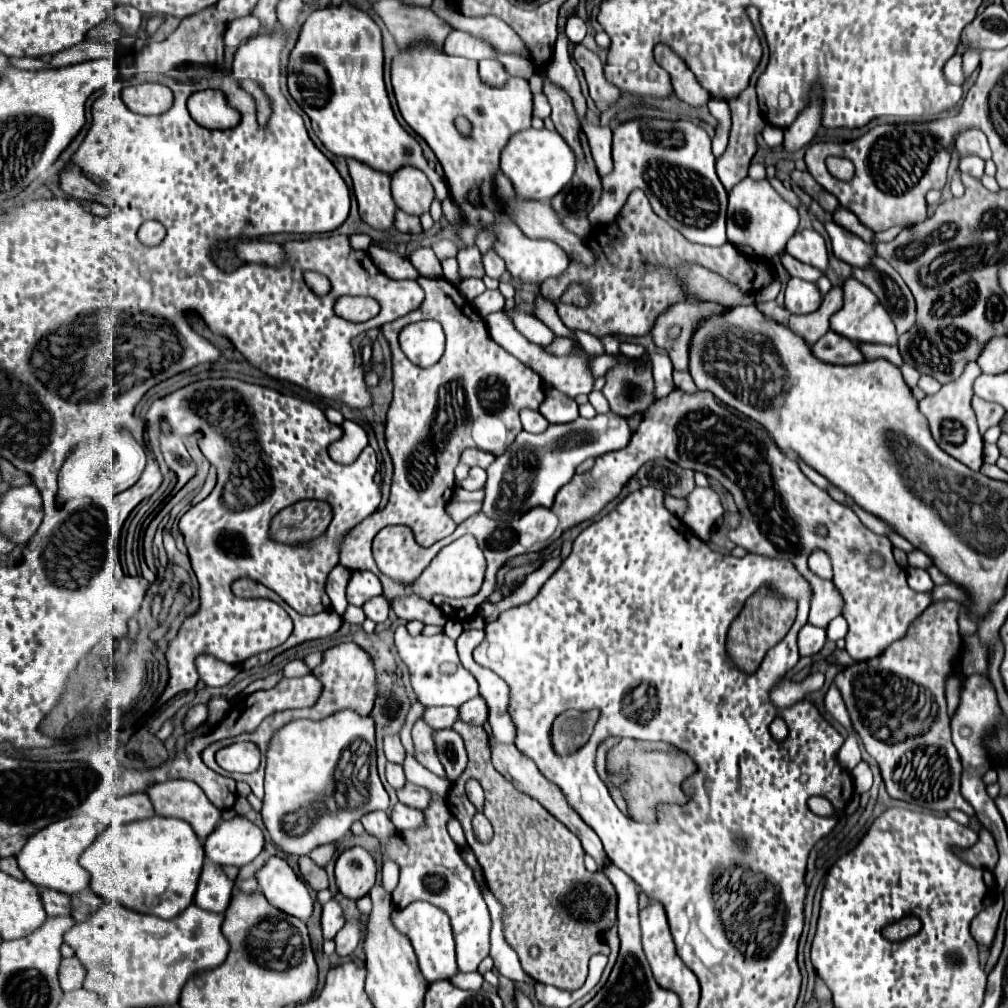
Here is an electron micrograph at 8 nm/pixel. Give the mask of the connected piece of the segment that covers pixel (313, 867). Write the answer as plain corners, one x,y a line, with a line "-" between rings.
300,857
298,859
300,863
300,873
302,877
306,879
306,883
314,889
314,891
322,891
322,889
328,889
328,875
322,867
318,867
310,857

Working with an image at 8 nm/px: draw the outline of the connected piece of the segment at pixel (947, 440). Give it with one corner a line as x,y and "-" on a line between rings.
968,363
966,371
962,373
960,379
956,379
948,385
942,385
942,389
938,393
928,395
922,401
918,401
918,409
928,419
936,445
942,451
946,451
948,455
952,455
954,459
958,459
960,463
964,463
966,467
970,467
972,471
978,471
982,465
982,435
978,433
976,415
970,405
972,383
978,375
980,375
980,367
976,363

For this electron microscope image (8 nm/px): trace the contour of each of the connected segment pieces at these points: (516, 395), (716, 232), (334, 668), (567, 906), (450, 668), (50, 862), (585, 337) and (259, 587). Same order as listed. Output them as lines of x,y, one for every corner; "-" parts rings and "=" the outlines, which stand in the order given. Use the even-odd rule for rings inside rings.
418,277
416,281
426,291
422,307
382,327
392,349
394,365
394,403
386,417
386,445
394,461
390,501
386,509
372,513
356,525
340,549
340,565
346,569
376,573
384,589
382,597
388,603
406,595
430,599
430,591
406,591
408,585
400,585
386,575
380,575
372,557
372,539
376,533
386,525
408,525
414,531
416,543
422,547
430,547
448,537
457,525
446,515
444,507
454,493
454,469
462,451
478,447
502,455
522,431
520,411
524,407
536,411
544,399
540,375
492,341
484,327
484,319
462,301
462,295
452,283
442,277
-
421,320
438,321
446,333
446,351
440,363
428,369
410,363
398,342
404,325
=
640,117
620,123
614,129
614,145
612,145
612,159
614,159
614,171
610,177
602,179
604,191
600,203
588,213
588,219
592,225
608,225
616,219
622,205
626,203
626,197
634,189
642,189
658,217
662,217
666,223
670,223
674,229
678,229
686,239
692,243
702,245
714,245
720,247
728,241
726,237
726,203
728,193
724,185
720,183
716,169
714,169
714,155
710,149
710,137
708,133
690,121
668,121
668,119
652,119
652,117
=
340,643
328,651
324,651
324,661
322,665
318,665
316,669
312,669
312,675
318,677
324,685
324,691
320,695
320,699
316,701
316,705
312,707
306,707
306,709
292,709
292,711
280,711
280,713
274,713
272,717
264,719
260,723
260,727
252,733
242,733
238,737
232,737
232,739
224,739
224,741
216,741
212,743
208,749
204,749
202,753
202,761
216,773
223,776
232,777
236,781
246,781
250,787
252,787
252,793
262,799
264,797
264,787
262,787
262,779
264,779
264,771
258,771
258,773
250,773
250,775
242,775
242,773
227,773
216,761
214,761
214,749
222,749
222,747
228,747
236,741
252,741
258,745
260,751
266,751
268,747
268,741
272,737
272,733
276,729
280,729
282,725
294,721
294,719
300,719
300,717
308,717
308,719
324,719
336,711
342,711
342,709
354,709
358,711
360,715
368,715
374,707
374,699
378,695
378,683
376,683
376,669
374,669
374,659
356,643
=
458,721
452,729
464,737
470,761
460,779
452,783
448,807
452,815
460,819
466,841
484,871
490,891
504,905
506,941
514,947
522,969
532,979
568,991
578,989
588,975
588,959
594,953
610,953
604,933
616,923
616,891
604,873
586,871
580,839
536,799
518,791
492,767
490,735
484,727
-
468,779
480,781
484,789
486,803
482,813
494,827
490,843
480,843
472,831
476,807
464,793
-
532,945
540,947
538,959
528,955
=
400,625
396,629
396,649
400,659
408,665
416,699
426,707
432,707
432,705
460,707
468,699
480,697
476,679
470,675
470,671
462,667
456,655
456,641
450,639
446,633
438,633
434,637
424,637
424,635
412,637
406,625
=
72,815
72,817
60,819
56,823
50,823
48,827
44,827
42,831
38,831
36,835
32,835
26,841
22,851
16,855
18,867
22,869
22,873
26,875
28,881
32,881
34,885
38,885
42,889
54,889
54,891
60,891
66,895
86,891
88,883
90,883
90,875
88,875
88,871
84,871
80,867
78,859
80,859
82,851
92,845
92,841
96,839
98,833
100,833
100,825
88,815
76,815
76,817
=
574,331
574,335
576,335
578,343
580,343
588,353
592,353
592,355
600,355
600,353
604,353
602,343
598,343
598,339
596,339
594,335
588,335
588,333
584,333
584,331
=
242,577
242,579
236,579
232,583
232,591
236,595
240,595
242,598
264,598
270,599
284,607
284,609
292,609
288,603
284,603
272,589
268,589
266,585
254,581
254,579
248,579
248,577

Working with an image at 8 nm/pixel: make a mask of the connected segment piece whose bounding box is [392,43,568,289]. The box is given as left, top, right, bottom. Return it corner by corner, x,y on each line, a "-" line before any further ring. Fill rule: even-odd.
418,43
414,47
404,49
392,59
392,87
394,95
398,101
398,109
404,117
404,121
430,145
434,155
438,157
442,169
444,169
444,179
450,189
452,201
460,211
460,225
458,225
458,239
462,241
464,247
474,247
476,245
476,235
482,231
490,231
494,235
494,245
492,249
506,261
506,267
510,275
518,283
528,283
534,289
540,289
546,279
558,279
564,269
568,267
568,257
564,251
552,243
552,241
532,241
528,239
520,227
514,223
512,215
506,211
502,201
496,197
496,185
494,177
500,171
500,153
508,139
532,125
532,93
528,87
528,81
522,77
510,77
508,83
502,89
484,85
480,81
478,71
476,71
476,61
470,59
460,59
460,57
450,57
444,51
438,51
436,47
428,43
-
456,117
466,117
472,125
470,135
460,135
456,129
454,119

